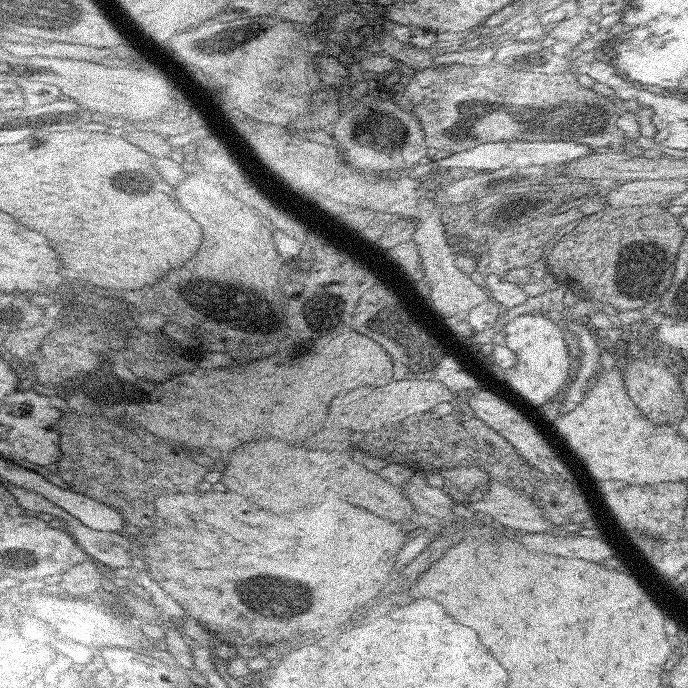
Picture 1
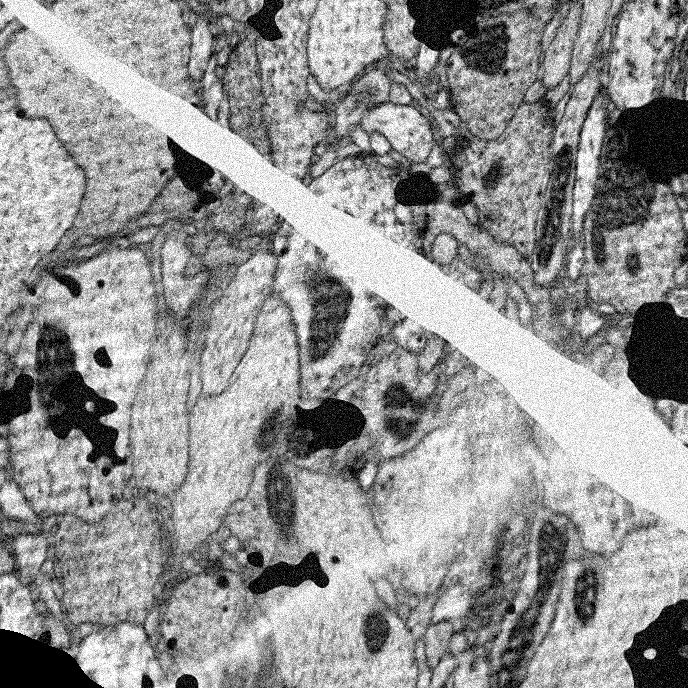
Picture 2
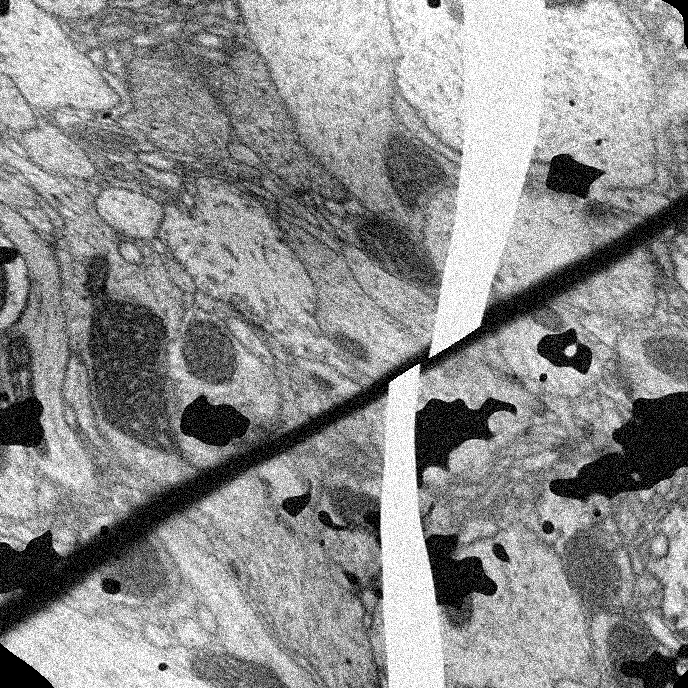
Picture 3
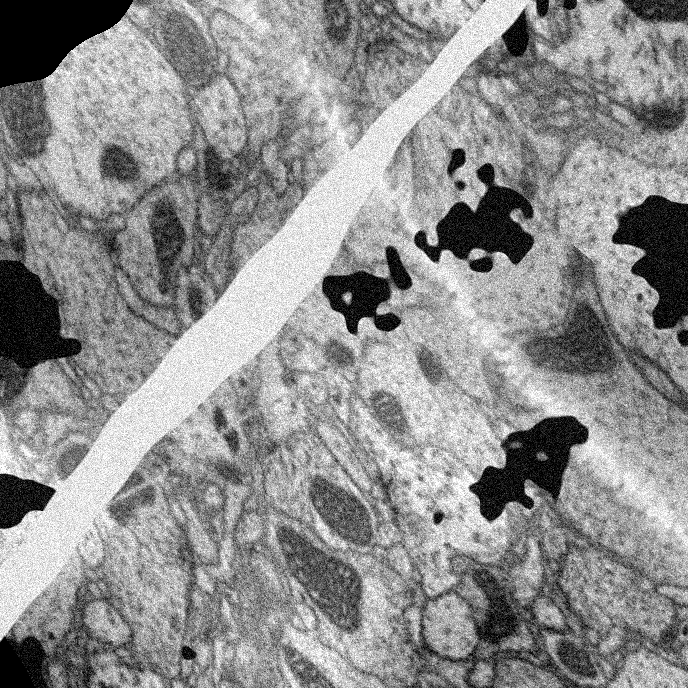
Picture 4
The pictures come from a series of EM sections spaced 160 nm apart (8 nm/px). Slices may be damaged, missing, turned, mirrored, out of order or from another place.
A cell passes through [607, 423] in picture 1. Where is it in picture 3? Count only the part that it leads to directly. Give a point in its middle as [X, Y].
[15, 39]

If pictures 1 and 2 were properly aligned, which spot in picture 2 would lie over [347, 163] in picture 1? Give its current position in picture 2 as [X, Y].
[559, 344]

